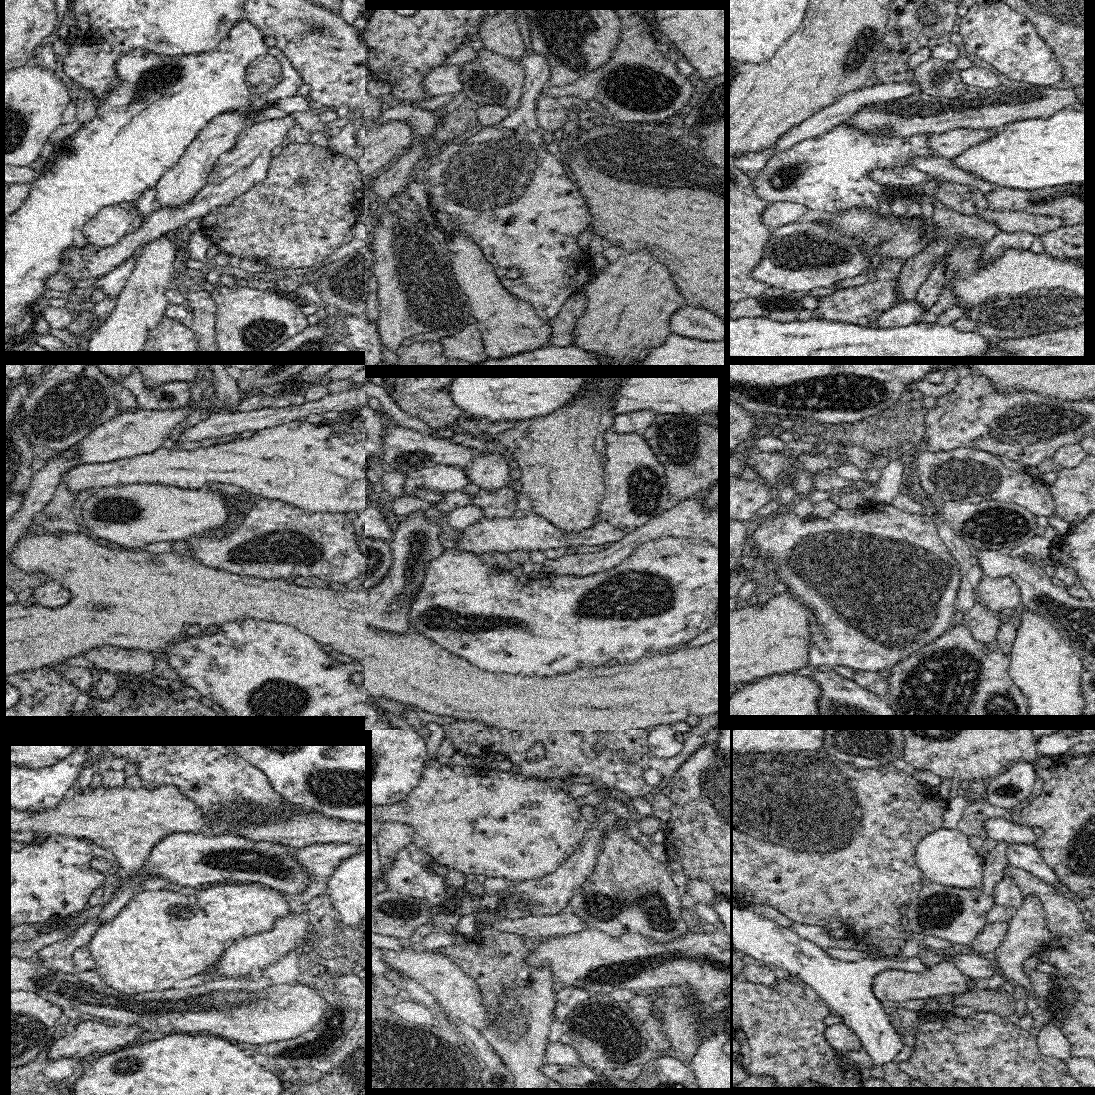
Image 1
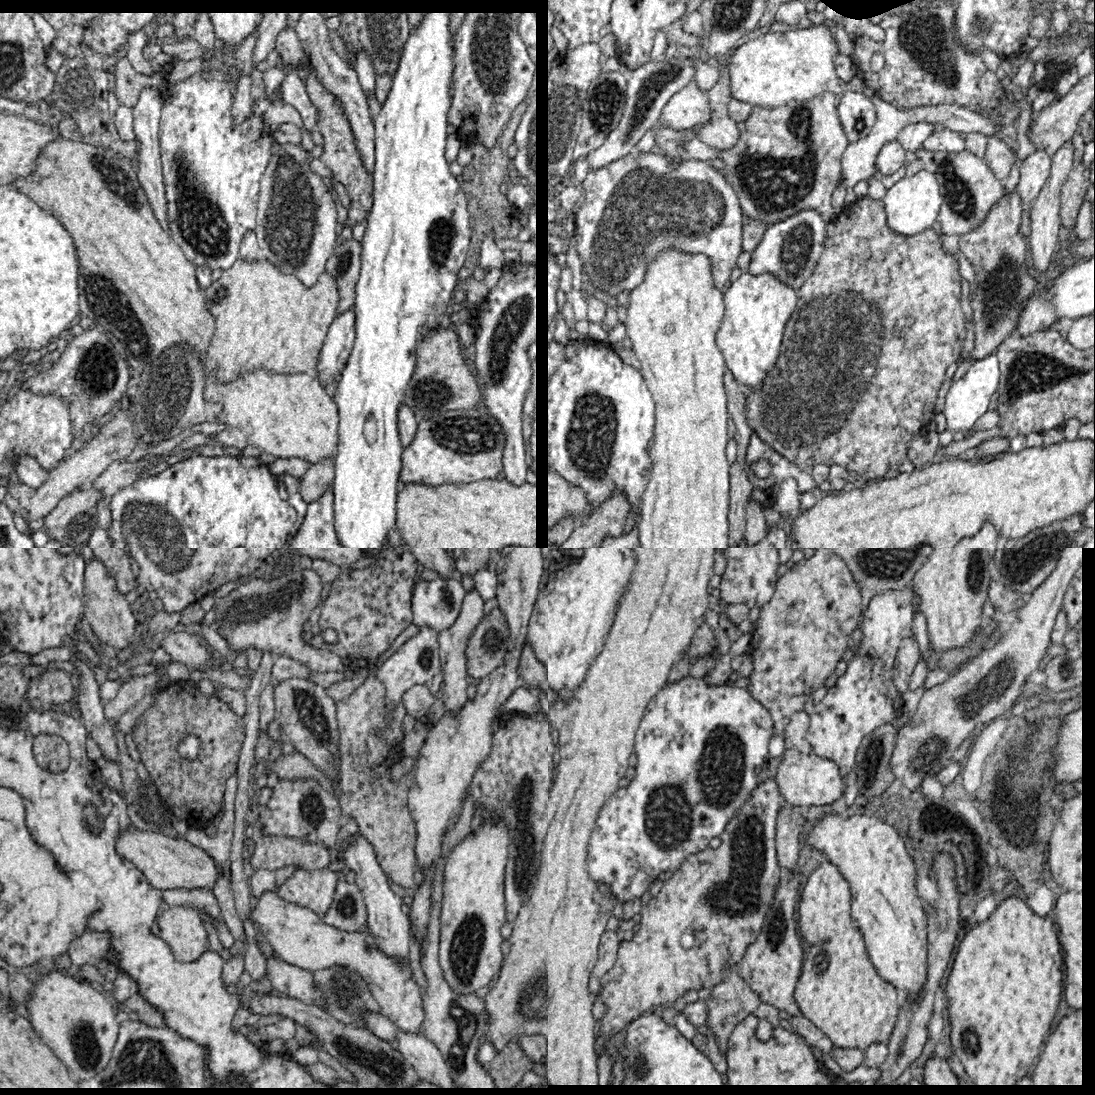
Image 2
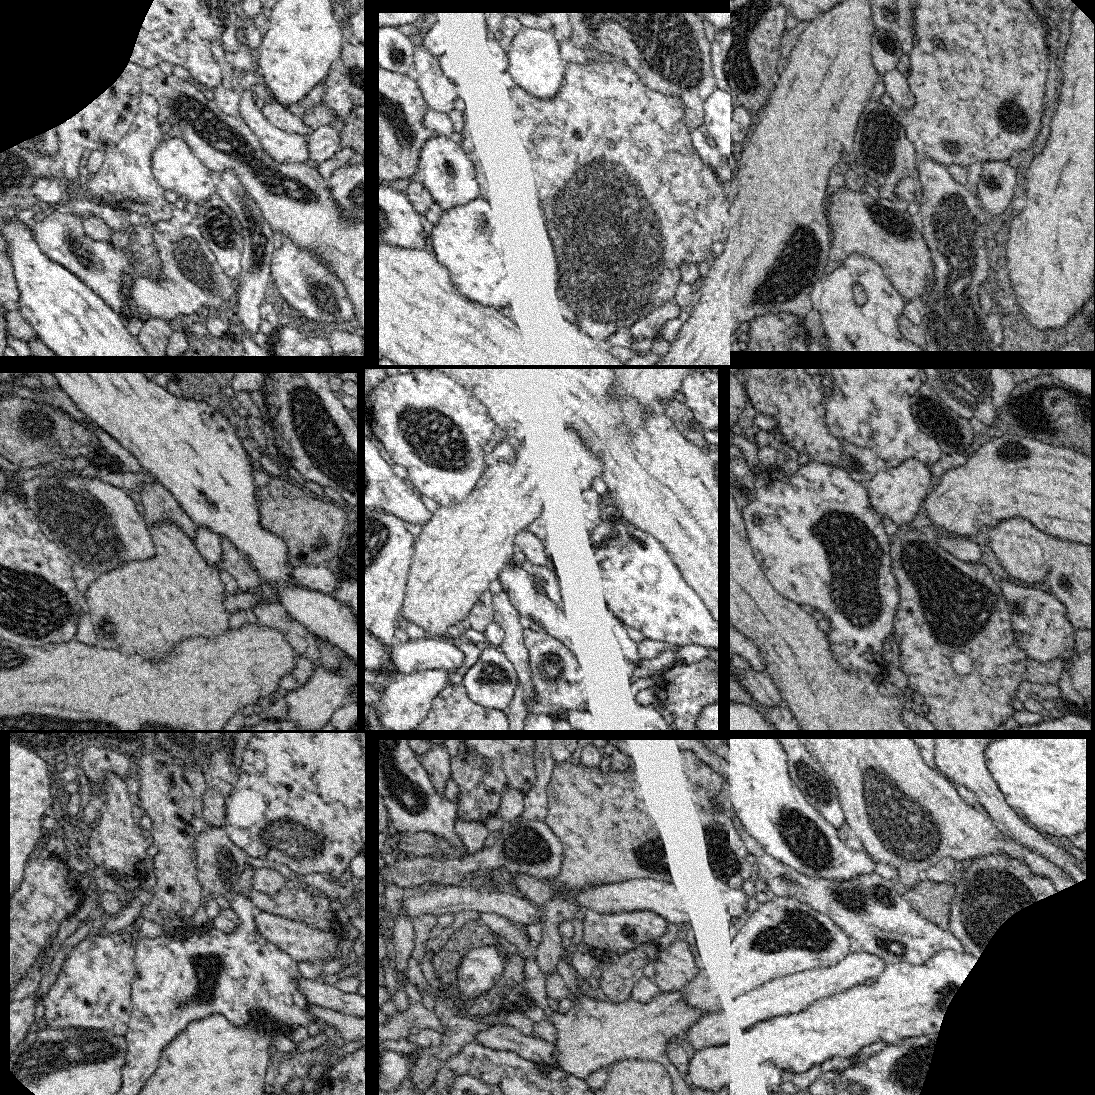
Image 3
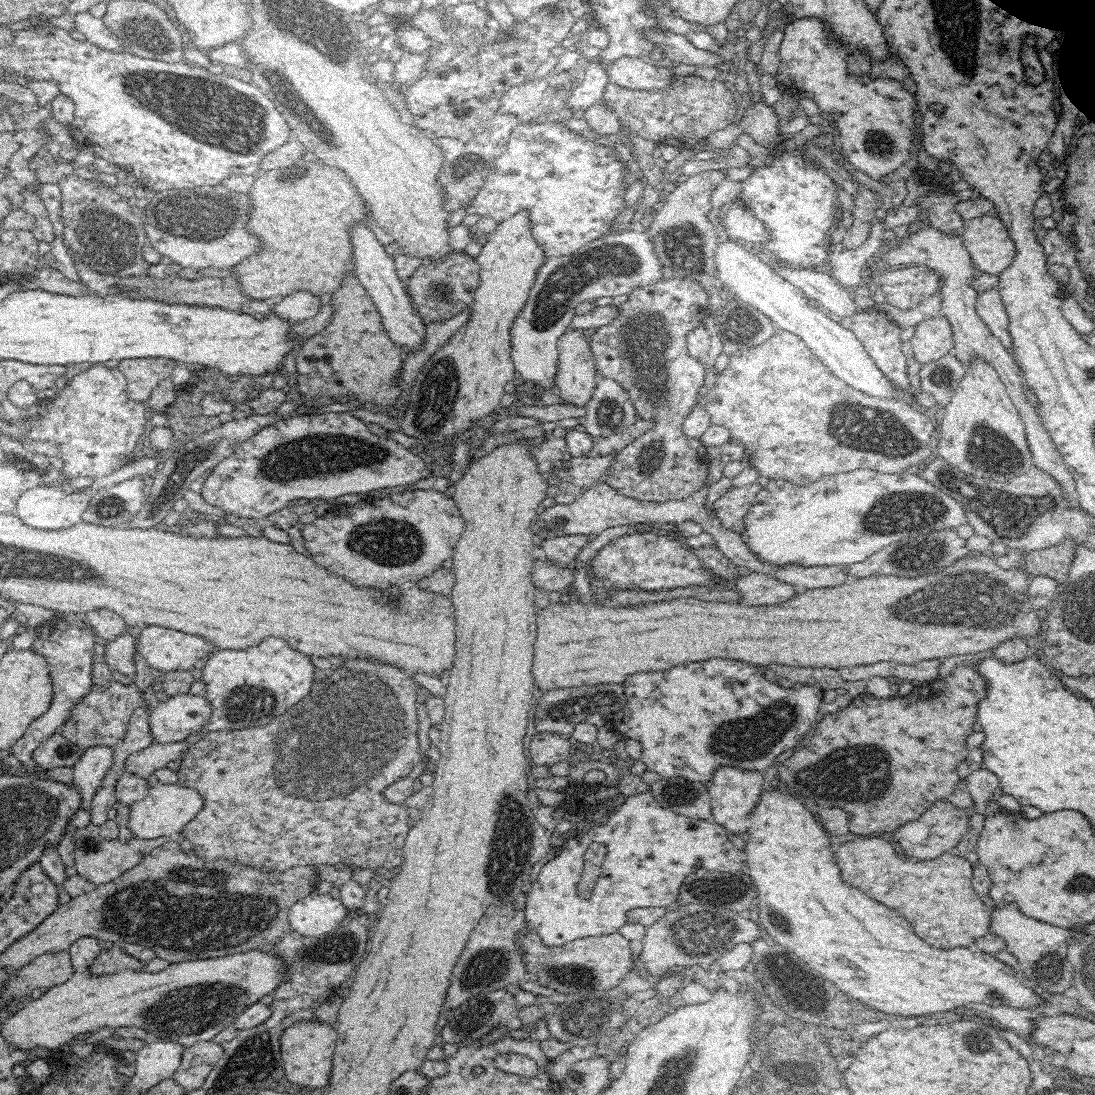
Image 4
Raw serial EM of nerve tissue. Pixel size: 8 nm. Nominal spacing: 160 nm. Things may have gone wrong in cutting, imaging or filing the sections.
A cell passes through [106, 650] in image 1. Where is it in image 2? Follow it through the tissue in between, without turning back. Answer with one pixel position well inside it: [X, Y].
[607, 956]

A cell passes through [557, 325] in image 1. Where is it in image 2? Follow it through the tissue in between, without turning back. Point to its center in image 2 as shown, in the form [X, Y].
[317, 480]

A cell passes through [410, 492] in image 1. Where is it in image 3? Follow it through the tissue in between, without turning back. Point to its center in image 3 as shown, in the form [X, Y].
[492, 681]

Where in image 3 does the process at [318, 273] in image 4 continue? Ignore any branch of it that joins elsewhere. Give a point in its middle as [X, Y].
[148, 607]

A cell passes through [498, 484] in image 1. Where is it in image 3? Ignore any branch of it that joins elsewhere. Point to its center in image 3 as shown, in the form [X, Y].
[433, 652]

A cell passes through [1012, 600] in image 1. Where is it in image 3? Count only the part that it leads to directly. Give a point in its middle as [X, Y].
[278, 145]

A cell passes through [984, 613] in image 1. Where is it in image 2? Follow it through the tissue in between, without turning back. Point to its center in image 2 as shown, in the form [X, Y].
[720, 132]

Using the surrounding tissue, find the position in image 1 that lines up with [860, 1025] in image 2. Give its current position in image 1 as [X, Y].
[123, 956]

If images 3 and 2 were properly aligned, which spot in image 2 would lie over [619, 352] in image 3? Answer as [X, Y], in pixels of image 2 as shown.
[731, 455]

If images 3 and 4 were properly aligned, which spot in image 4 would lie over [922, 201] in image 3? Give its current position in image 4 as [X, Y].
[548, 1008]

